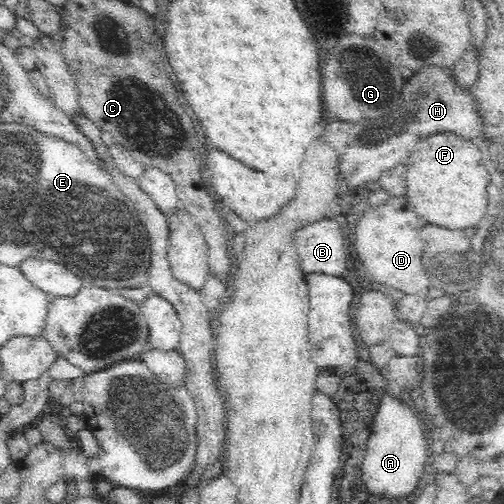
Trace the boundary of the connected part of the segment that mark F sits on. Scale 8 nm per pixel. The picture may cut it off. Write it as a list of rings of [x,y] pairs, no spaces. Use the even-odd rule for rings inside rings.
[[[450,133],[424,137],[404,163],[405,196],[421,220],[444,230],[464,230],[482,220],[486,214],[488,172],[474,143]]]

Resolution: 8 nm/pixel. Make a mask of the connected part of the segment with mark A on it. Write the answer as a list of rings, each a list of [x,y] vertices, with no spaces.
[[[387,390],[380,394],[376,412],[372,416],[369,438],[362,462],[362,480],[372,494],[396,494],[406,496],[416,490],[417,483],[425,472],[427,446],[421,428],[420,411],[412,410],[400,397],[396,398]]]

